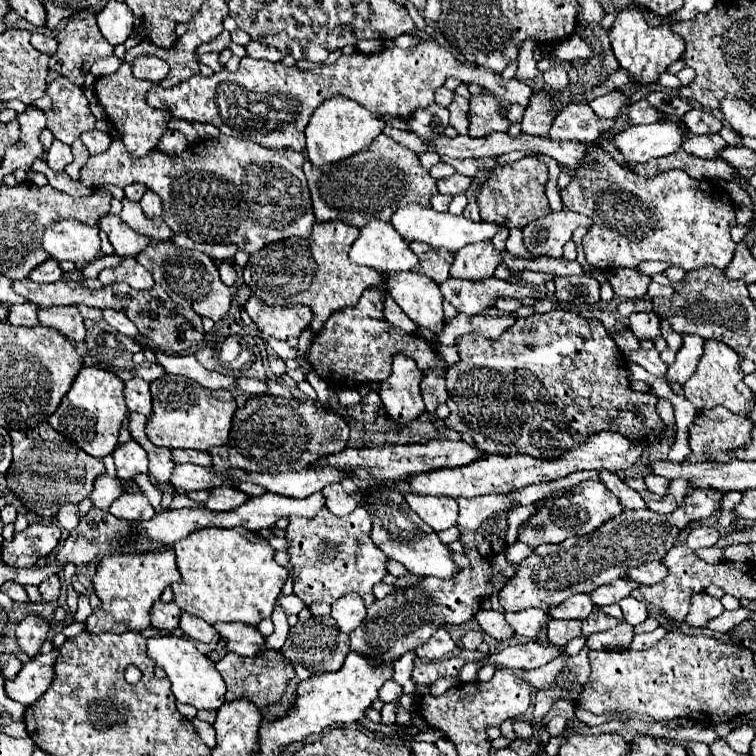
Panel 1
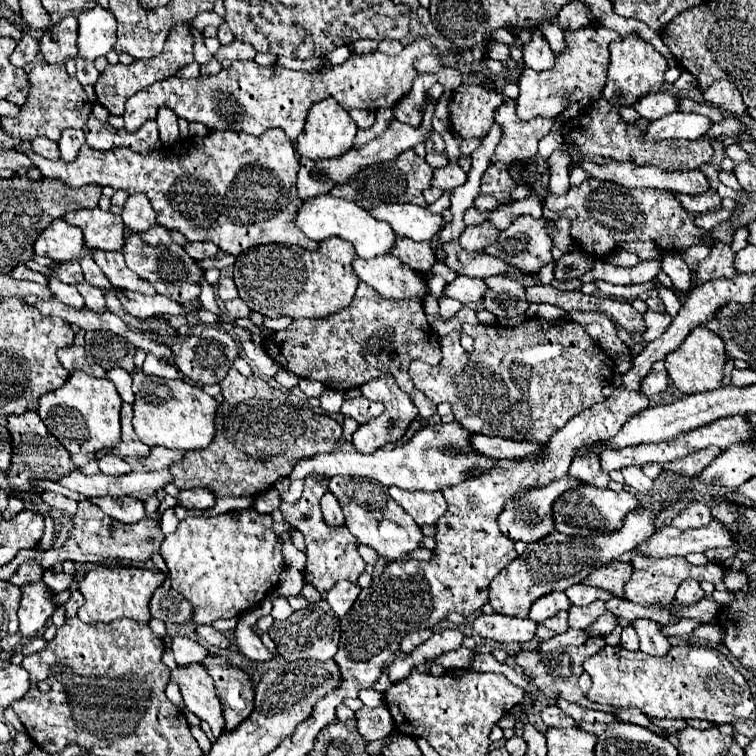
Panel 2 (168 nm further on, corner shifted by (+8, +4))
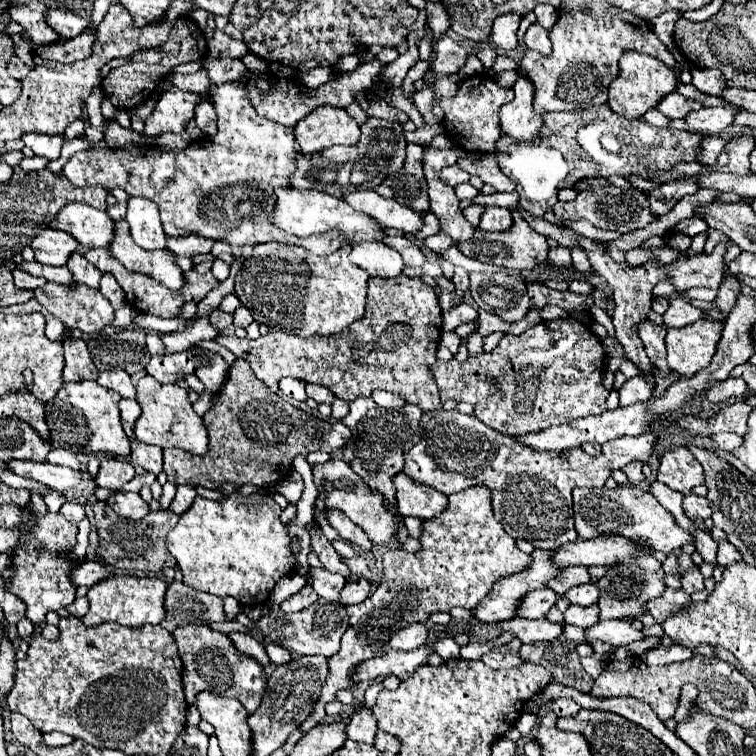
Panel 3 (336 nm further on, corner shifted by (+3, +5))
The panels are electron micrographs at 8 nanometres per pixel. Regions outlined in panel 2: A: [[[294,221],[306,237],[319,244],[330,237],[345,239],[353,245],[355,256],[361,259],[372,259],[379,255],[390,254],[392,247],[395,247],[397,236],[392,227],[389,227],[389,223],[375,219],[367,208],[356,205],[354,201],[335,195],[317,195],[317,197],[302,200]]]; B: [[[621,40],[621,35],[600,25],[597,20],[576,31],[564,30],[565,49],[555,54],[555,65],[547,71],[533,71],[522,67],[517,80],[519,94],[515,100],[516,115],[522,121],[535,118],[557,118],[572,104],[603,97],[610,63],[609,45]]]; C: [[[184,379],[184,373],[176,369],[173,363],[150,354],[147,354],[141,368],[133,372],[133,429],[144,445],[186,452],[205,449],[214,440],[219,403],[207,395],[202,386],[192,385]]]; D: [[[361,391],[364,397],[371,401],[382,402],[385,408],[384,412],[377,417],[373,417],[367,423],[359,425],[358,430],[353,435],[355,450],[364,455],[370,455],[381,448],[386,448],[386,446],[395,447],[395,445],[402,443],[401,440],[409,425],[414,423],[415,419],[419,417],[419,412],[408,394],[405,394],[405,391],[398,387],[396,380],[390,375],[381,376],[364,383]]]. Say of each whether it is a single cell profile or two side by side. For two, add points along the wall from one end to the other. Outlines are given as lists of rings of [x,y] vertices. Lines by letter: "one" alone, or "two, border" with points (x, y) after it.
A: one
B: one
C: two, border (140, 369), (146, 373), (164, 378), (183, 379)
D: one

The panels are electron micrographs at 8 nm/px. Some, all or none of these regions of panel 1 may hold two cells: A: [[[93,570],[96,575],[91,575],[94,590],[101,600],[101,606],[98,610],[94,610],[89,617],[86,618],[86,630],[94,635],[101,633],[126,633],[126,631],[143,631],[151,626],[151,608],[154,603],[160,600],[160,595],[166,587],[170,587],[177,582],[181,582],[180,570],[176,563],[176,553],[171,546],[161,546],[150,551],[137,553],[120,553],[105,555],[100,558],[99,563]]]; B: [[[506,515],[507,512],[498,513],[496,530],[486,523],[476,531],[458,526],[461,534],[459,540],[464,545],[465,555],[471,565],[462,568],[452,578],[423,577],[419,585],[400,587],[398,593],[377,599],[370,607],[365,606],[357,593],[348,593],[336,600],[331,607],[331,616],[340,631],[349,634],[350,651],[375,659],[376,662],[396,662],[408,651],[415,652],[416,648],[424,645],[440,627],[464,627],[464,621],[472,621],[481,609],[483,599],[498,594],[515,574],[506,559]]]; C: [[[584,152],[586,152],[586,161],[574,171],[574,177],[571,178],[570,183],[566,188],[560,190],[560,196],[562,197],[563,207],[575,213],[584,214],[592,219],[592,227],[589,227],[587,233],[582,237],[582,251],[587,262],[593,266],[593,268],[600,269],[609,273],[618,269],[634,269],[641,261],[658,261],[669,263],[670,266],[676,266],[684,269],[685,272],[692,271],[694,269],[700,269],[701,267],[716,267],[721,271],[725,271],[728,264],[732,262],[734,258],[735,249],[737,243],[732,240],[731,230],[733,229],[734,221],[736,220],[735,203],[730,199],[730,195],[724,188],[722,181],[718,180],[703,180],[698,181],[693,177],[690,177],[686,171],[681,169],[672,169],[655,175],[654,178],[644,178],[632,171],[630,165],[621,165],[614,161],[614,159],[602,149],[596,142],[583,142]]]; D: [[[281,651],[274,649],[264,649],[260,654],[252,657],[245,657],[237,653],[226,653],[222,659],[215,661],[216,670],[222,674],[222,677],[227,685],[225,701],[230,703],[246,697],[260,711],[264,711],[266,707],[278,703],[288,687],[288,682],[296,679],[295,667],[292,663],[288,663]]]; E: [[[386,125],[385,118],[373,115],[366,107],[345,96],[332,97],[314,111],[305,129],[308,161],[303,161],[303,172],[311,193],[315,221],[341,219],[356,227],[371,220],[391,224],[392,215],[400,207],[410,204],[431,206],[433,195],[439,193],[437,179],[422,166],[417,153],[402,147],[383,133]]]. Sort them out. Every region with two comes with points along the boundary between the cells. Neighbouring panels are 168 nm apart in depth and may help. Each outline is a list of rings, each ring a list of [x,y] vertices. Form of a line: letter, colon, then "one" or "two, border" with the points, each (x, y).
A: one
B: two, border (367, 607), (362, 622), (348, 633)
C: one
D: one
E: two, border (382, 131), (364, 150), (360, 150), (335, 162), (318, 166), (308, 160)

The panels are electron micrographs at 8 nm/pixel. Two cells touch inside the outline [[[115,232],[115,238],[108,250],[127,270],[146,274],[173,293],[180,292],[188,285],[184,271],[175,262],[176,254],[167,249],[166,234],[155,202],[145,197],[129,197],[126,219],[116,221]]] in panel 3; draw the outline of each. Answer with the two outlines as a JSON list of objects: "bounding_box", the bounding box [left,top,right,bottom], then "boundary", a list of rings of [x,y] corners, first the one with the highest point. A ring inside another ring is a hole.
[{"bounding_box":[126,197,167,250],"boundary":[[[129,197],[126,221],[136,244],[145,250],[167,248],[157,204],[145,197]]]},{"bounding_box":[108,219,188,293],"boundary":[[[126,219],[116,221],[115,238],[108,250],[127,270],[146,274],[166,289],[178,293],[188,285],[184,271],[175,262],[171,250],[145,250],[133,241]]]}]

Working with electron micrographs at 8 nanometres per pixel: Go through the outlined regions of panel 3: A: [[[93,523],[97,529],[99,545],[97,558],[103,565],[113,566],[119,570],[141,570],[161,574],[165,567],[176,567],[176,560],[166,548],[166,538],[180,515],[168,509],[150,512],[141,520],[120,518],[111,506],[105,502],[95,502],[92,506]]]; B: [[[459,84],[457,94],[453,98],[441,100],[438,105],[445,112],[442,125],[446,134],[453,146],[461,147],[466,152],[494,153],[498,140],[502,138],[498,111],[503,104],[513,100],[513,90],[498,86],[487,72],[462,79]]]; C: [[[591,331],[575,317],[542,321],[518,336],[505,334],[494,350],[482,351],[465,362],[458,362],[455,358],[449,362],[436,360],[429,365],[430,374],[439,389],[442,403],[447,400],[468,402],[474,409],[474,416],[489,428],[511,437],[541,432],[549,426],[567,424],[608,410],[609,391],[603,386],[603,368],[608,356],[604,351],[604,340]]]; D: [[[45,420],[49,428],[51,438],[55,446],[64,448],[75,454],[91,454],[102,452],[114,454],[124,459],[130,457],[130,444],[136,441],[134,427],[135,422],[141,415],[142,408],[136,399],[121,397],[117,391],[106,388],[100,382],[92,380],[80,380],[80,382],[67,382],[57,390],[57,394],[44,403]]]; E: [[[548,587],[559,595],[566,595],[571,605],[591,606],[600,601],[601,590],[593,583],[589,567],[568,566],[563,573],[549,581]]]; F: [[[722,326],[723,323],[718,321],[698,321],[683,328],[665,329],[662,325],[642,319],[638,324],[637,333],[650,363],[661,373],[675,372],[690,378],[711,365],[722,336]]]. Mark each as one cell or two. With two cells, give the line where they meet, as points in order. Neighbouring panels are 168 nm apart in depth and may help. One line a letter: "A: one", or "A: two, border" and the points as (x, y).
A: one
B: one
C: one
D: two, border (122, 397), (118, 402), (120, 422), (126, 437), (131, 442)
E: two, border (592, 583), (575, 585), (566, 594)
F: two, border (666, 329), (664, 336), (665, 360), (672, 371)

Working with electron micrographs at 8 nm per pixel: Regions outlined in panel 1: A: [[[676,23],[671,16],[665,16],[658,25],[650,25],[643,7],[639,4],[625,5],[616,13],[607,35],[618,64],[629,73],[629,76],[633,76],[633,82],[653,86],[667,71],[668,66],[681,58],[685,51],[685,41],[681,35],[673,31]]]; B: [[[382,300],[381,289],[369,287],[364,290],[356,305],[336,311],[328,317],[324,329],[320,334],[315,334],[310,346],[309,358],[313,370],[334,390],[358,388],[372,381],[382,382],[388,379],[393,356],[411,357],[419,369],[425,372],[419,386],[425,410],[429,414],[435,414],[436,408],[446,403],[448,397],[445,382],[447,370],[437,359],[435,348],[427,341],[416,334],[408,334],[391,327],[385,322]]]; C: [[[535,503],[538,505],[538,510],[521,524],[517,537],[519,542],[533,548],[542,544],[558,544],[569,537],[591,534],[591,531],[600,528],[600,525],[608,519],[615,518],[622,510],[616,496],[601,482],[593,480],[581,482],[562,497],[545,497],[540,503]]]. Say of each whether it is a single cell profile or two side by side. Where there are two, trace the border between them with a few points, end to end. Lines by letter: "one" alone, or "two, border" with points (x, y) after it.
A: one
B: one
C: one

